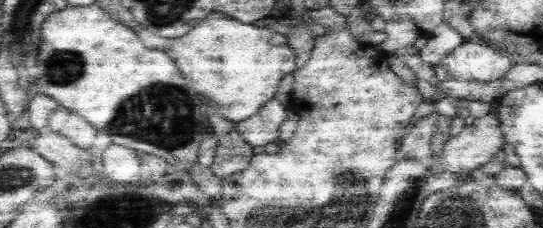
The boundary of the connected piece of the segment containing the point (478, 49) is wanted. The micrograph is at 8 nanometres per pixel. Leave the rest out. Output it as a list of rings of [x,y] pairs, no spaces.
[[[476,41],[458,45],[440,63],[454,80],[490,83],[494,78],[501,78],[514,65],[495,48]]]

